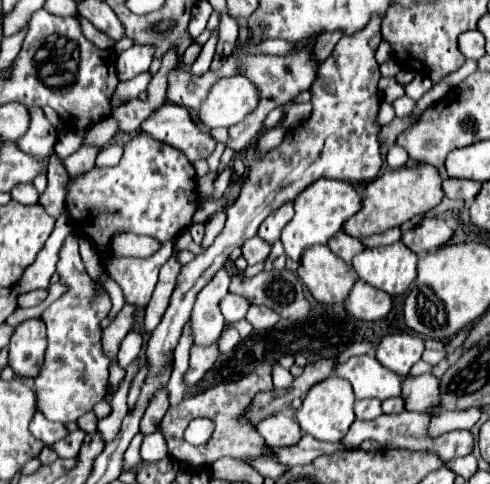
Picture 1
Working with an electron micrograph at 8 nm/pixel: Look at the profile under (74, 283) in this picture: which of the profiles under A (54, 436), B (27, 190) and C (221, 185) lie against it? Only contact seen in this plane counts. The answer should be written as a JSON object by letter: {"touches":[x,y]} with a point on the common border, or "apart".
{"A":{"touches":[49,419]},"B":"apart","C":"apart"}

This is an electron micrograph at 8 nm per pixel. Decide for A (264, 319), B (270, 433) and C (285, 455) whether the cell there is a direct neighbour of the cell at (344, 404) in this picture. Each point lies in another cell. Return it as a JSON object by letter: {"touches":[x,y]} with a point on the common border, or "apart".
{"A":"apart","B":{"touches":[298,424]},"C":{"touches":[320,440]}}

